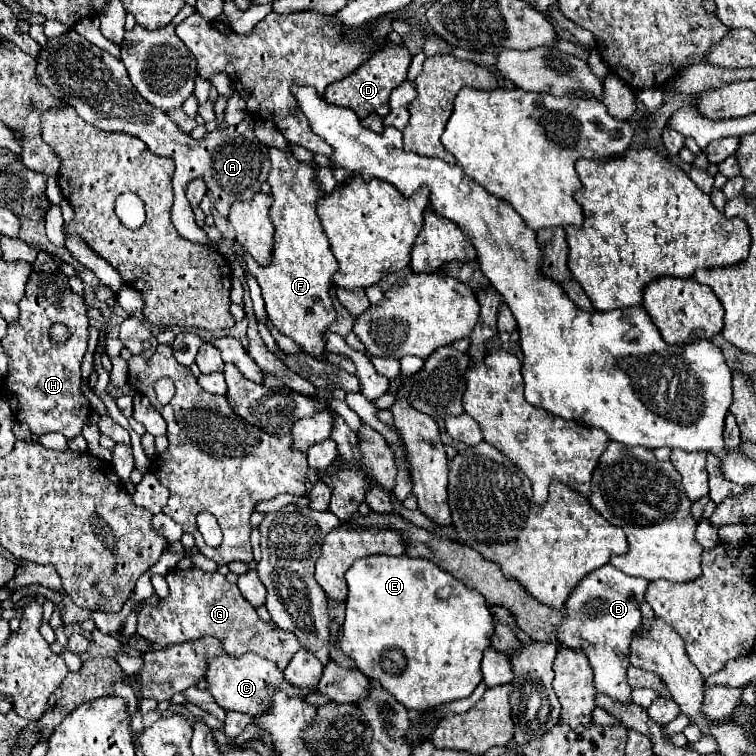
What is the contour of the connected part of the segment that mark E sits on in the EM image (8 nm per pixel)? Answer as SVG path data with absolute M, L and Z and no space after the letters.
M369 555L357 559L347 575L347 617L343 623L343 635L339 647L349 655L357 669L369 679L379 681L399 703L413 711L427 711L437 705L465 699L481 683L481 657L483 649L491 645L493 619L485 599L467 589L461 581L439 569L429 559L413 559L407 555Z

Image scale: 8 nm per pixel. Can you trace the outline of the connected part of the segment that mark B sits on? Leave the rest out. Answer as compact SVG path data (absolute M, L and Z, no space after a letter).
M603 565L597 571L589 573L577 587L571 597L565 601L565 617L557 627L557 639L561 645L571 649L585 649L589 663L595 671L595 687L601 695L617 699L619 703L631 703L631 687L627 683L629 667L629 643L631 635L641 625L639 603L645 597L649 581L641 577L625 575L613 565Z

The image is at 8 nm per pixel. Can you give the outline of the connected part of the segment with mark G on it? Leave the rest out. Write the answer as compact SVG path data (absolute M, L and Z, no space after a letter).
M173 569L167 573L169 597L161 599L157 607L145 605L137 615L137 637L151 643L151 651L165 649L169 645L185 643L211 635L221 641L221 647L229 657L241 657L243 653L257 653L263 659L273 661L279 669L287 667L287 661L301 649L297 637L289 631L269 625L255 615L255 607L243 599L237 585L231 585L221 573L205 573L193 569Z

